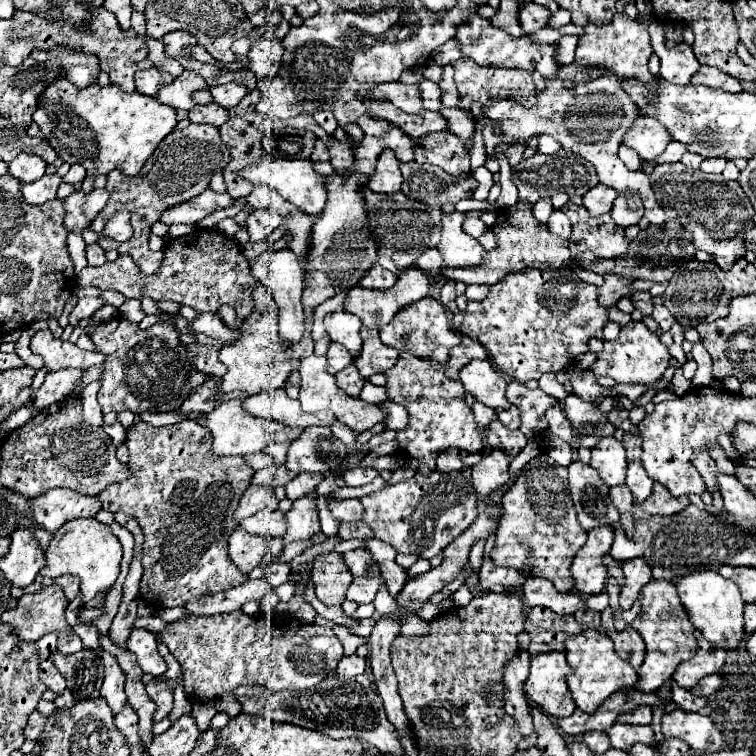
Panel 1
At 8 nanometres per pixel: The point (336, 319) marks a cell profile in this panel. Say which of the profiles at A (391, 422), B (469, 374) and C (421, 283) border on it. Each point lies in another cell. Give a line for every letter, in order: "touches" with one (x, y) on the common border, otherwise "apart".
A: apart
B: apart
C: touches (355, 316)

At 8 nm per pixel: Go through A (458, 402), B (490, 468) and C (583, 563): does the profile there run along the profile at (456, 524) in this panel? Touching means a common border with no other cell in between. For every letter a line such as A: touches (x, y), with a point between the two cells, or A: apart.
A: touches (426, 474)
B: touches (474, 488)
C: apart

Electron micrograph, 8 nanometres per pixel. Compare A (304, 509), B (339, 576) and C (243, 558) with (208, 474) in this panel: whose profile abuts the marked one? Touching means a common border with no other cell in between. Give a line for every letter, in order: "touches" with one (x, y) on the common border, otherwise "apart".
A: apart
B: apart
C: touches (229, 557)

